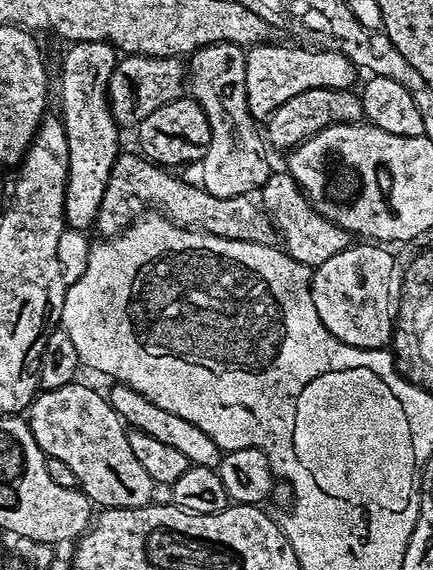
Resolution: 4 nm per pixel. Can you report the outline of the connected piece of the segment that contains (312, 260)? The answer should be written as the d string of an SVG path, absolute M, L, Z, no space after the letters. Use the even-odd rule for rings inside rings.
M271 171L268 182L260 189L260 203L270 213L280 240L282 236L281 247L293 260L308 264L311 269L319 268L321 264L328 262L328 258L332 258L332 254L340 254L340 250L349 248L352 243L351 233L345 232L314 209L314 205L289 171Z

